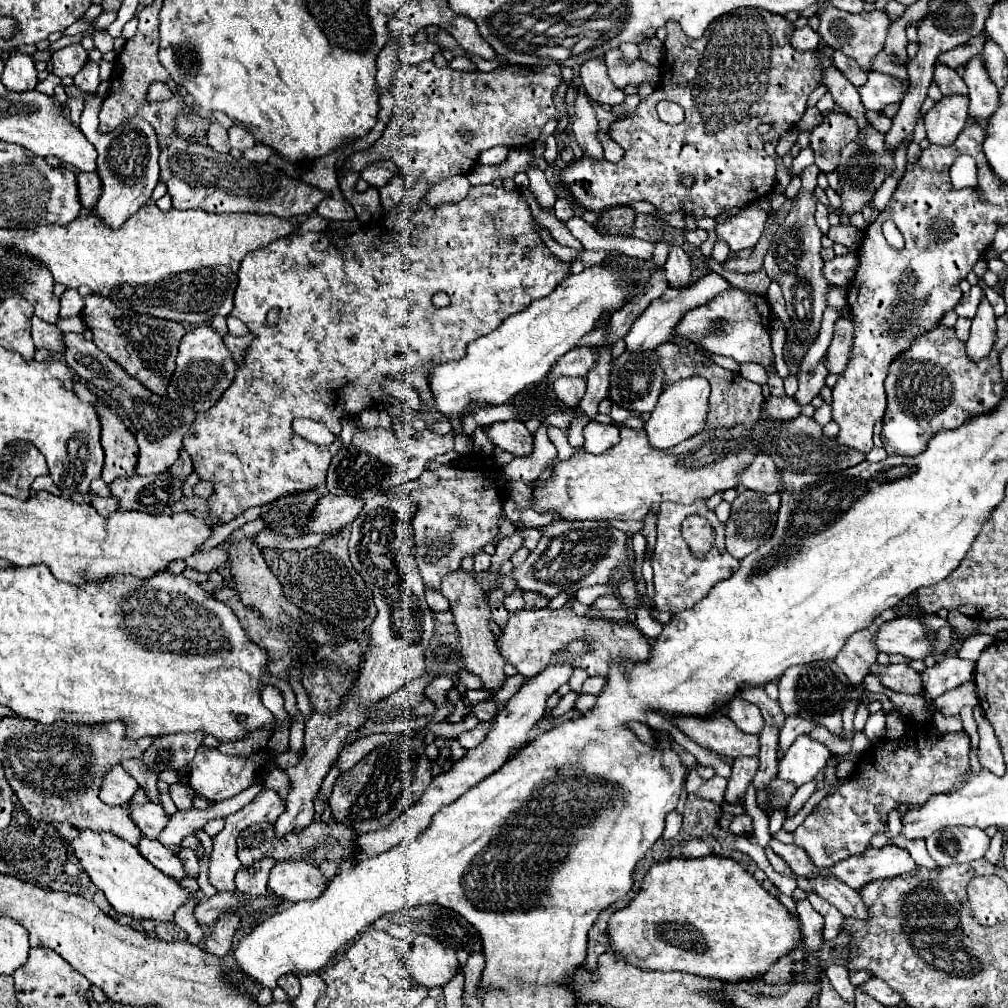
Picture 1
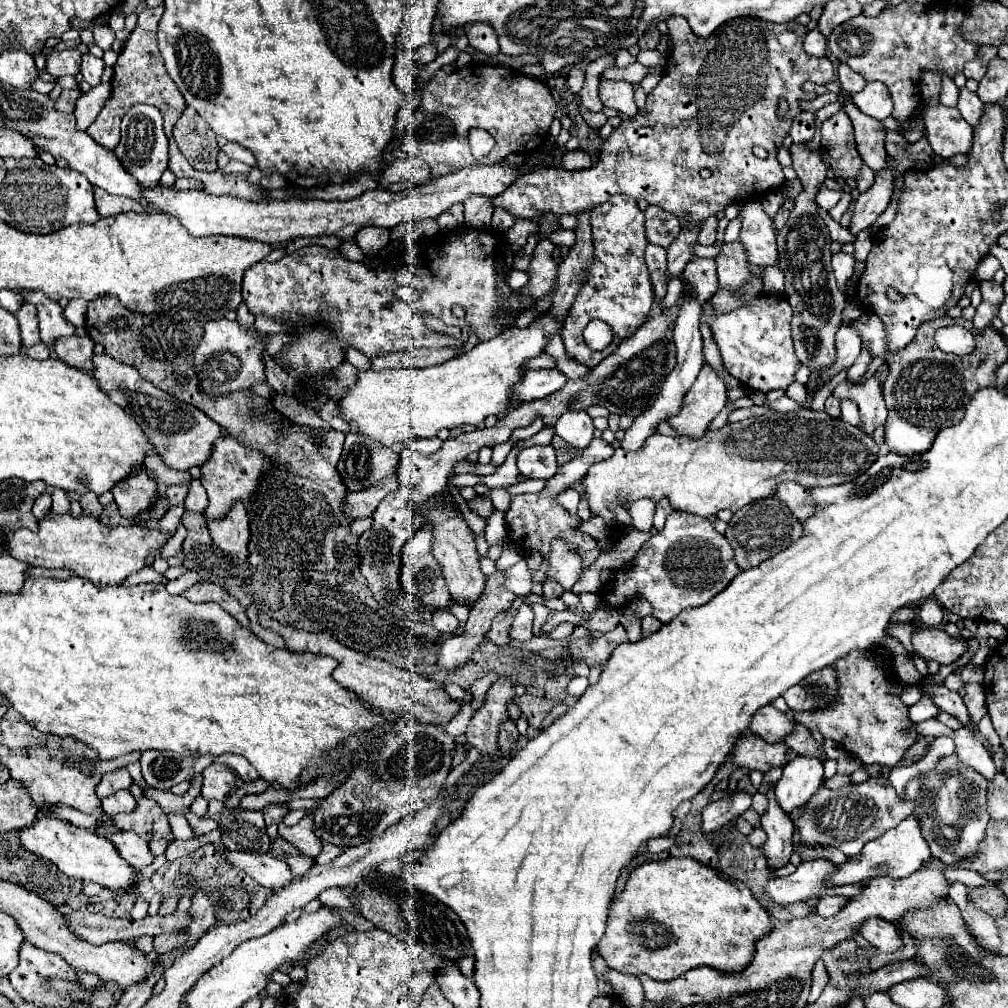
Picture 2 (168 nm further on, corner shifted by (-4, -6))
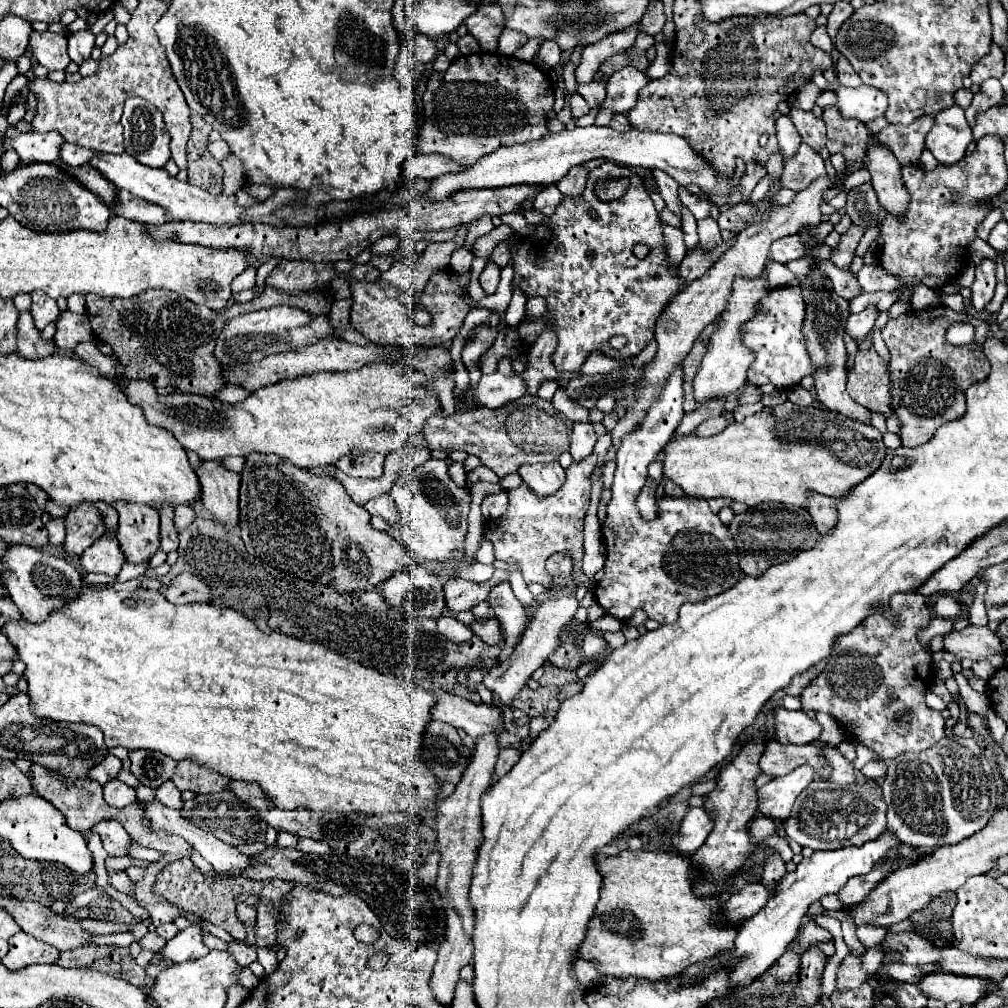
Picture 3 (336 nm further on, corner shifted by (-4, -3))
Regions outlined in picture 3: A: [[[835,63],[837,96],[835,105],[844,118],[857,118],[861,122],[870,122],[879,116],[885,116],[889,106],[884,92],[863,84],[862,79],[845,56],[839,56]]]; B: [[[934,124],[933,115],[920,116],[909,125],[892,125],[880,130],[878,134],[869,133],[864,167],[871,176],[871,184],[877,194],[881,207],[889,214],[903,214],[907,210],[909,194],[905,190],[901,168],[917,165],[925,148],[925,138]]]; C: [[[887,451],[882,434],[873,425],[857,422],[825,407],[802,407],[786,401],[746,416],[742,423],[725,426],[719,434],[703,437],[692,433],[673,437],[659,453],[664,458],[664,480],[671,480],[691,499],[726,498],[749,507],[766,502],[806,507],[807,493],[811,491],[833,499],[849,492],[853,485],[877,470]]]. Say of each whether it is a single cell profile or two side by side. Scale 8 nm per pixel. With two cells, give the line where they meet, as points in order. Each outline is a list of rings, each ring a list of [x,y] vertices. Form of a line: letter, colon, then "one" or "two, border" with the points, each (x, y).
A: two, border (862, 82), (857, 87), (836, 84)
B: two, border (878, 134), (877, 138), (902, 166)
C: one

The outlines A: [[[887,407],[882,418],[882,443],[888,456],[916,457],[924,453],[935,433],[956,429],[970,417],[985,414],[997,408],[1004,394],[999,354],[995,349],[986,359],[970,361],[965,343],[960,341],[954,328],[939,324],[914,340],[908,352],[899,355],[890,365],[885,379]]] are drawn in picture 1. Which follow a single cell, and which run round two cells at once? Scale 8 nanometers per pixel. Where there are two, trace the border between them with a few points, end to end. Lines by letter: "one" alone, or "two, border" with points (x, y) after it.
A: one

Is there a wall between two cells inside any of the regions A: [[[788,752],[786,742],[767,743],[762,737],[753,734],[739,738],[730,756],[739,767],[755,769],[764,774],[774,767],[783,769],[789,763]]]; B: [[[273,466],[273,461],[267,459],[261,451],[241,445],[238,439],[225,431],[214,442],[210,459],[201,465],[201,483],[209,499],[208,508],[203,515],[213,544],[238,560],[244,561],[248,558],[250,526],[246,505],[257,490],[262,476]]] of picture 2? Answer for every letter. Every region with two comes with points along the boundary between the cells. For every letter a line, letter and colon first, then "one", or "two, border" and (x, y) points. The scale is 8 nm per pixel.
A: one
B: two, border (245, 505), (240, 501), (236, 501), (220, 517), (206, 518)

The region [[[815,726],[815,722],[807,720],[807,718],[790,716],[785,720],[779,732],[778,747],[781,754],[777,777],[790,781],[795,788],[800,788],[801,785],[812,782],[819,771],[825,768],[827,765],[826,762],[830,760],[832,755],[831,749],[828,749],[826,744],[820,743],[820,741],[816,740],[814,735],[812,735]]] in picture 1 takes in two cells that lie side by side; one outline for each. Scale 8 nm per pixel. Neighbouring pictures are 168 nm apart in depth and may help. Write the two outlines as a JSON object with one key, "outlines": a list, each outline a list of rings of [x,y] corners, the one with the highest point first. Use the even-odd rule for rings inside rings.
{"outlines":[[[[790,716],[785,720],[784,725],[781,727],[779,732],[779,751],[781,751],[780,756],[787,753],[787,750],[792,743],[796,741],[799,735],[804,733],[812,734],[815,730],[815,722],[807,720],[807,718]]],[[[804,733],[796,738],[783,756],[780,756],[777,777],[790,781],[795,788],[812,782],[827,765],[832,755],[826,744]]]]}

